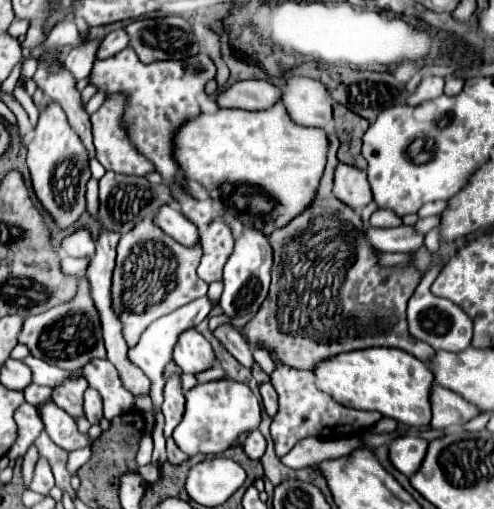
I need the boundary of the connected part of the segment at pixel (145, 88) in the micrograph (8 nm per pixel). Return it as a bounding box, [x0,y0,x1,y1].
[89,47,223,231]

